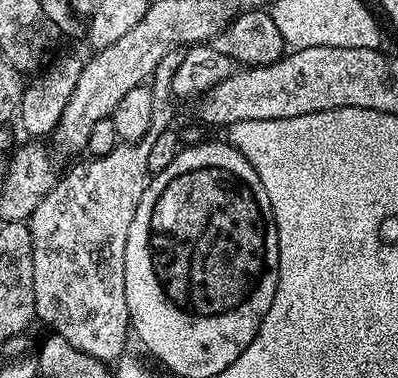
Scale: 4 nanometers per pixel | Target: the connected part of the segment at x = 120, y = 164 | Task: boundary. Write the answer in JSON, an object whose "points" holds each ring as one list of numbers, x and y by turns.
{"points":[[173,50,162,58,162,62,158,62,158,66,152,72,150,77,150,87,152,97,154,98,154,118,150,118,150,130,145,134,143,140,135,142,121,142,116,145,114,150,110,150,110,154,105,156,93,156,84,158,81,164,76,164,68,173,61,175,55,186,50,190,50,194,46,194,46,198,42,198,42,202,38,202,38,206,32,211,30,219,27,221,28,229,32,235,32,249,34,250,34,306,36,307,36,320,44,323,48,330,55,335,66,338,66,342,70,342,70,346,74,346,78,350,82,350,82,354,90,354,90,358,98,358,105,362,115,362,125,355,128,344,128,336,130,340,130,321,128,318,128,307,126,306,126,238,130,234,130,222,134,222,134,210,138,210,138,202,144,193,144,187,148,185,150,173,148,170,148,159,150,158,150,142,154,142,154,138,158,138,160,132,169,131,173,127,172,124,172,102,174,95,171,90,173,85,174,74,177,73,179,66,182,64,185,53,180,50]]}

